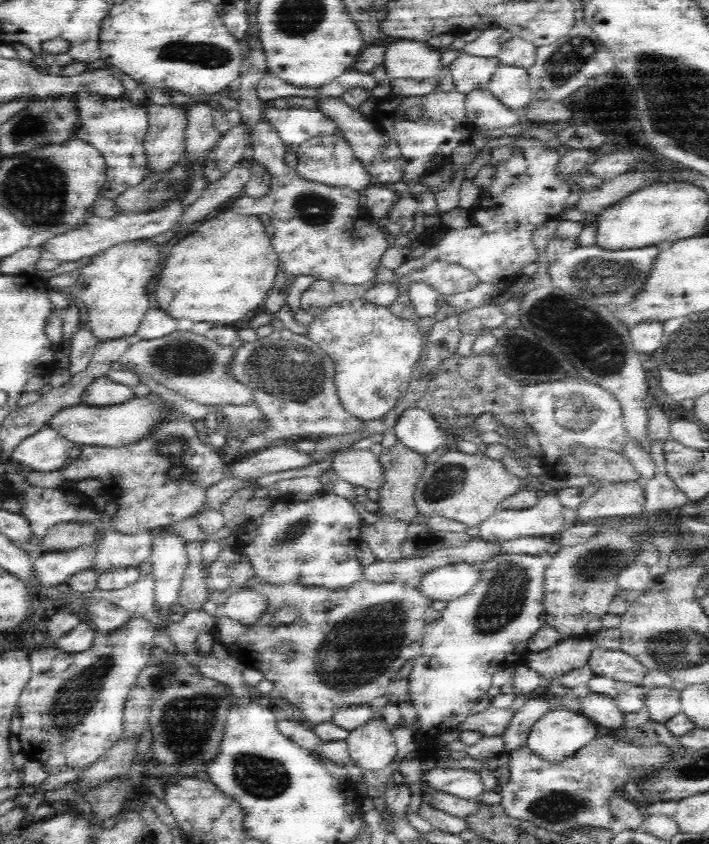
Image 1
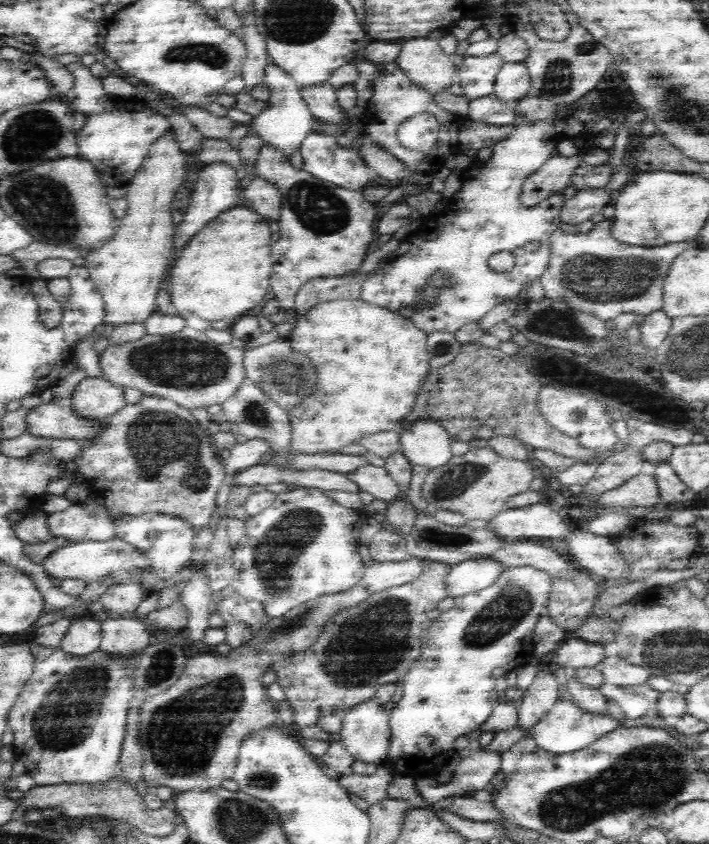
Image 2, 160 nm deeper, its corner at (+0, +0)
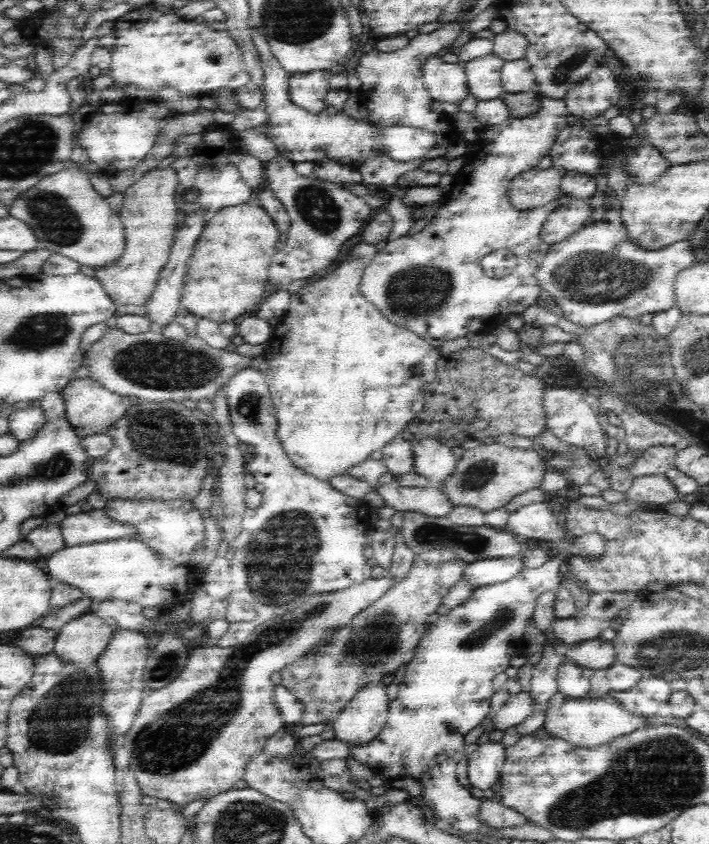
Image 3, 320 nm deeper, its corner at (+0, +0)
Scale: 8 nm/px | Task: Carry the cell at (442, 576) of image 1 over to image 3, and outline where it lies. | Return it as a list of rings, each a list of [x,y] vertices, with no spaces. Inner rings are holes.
[[[522,553],[496,560],[476,560],[476,562],[467,563],[463,579],[473,586],[488,586],[488,584],[506,582],[514,578],[524,570],[524,567],[526,566]]]

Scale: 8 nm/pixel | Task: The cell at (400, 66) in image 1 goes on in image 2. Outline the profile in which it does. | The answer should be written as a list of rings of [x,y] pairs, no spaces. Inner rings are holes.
[[[422,37],[402,41],[397,64],[406,76],[432,96],[448,91],[459,82],[459,69],[442,51],[439,39]]]

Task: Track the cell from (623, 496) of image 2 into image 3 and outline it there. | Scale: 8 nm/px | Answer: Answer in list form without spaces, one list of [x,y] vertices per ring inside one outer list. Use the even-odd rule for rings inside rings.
[[[666,475],[636,477],[625,495],[630,500],[651,502],[660,507],[678,501],[680,496]]]

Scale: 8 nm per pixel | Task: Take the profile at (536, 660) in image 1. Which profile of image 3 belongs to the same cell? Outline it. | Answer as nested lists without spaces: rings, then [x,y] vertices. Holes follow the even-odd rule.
[[[597,638],[577,643],[574,650],[566,653],[566,660],[582,668],[606,670],[617,661],[617,653],[612,642]]]

